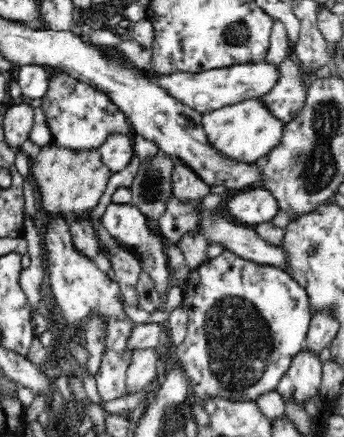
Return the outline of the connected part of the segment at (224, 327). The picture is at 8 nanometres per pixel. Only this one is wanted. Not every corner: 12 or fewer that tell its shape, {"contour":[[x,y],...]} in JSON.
{"contour":[[228,248],[192,270],[175,348],[202,400],[256,401],[305,343],[308,292]]}

